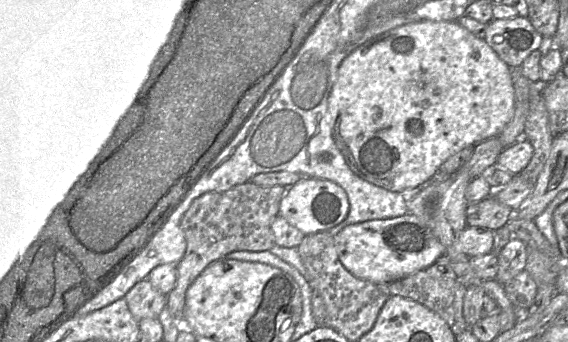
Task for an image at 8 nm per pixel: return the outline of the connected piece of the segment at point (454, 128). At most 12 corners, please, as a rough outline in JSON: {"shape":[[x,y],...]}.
{"shape":[[453,21],[341,62],[346,164],[416,192],[498,137],[512,69]]}

